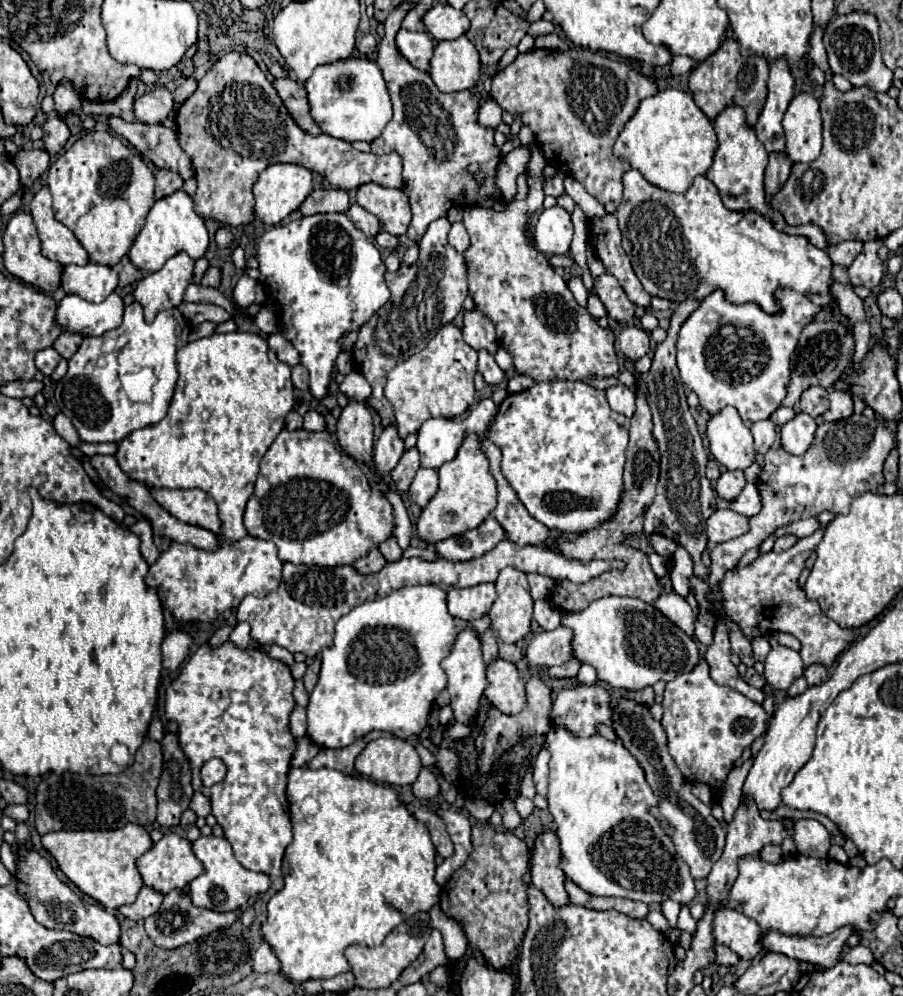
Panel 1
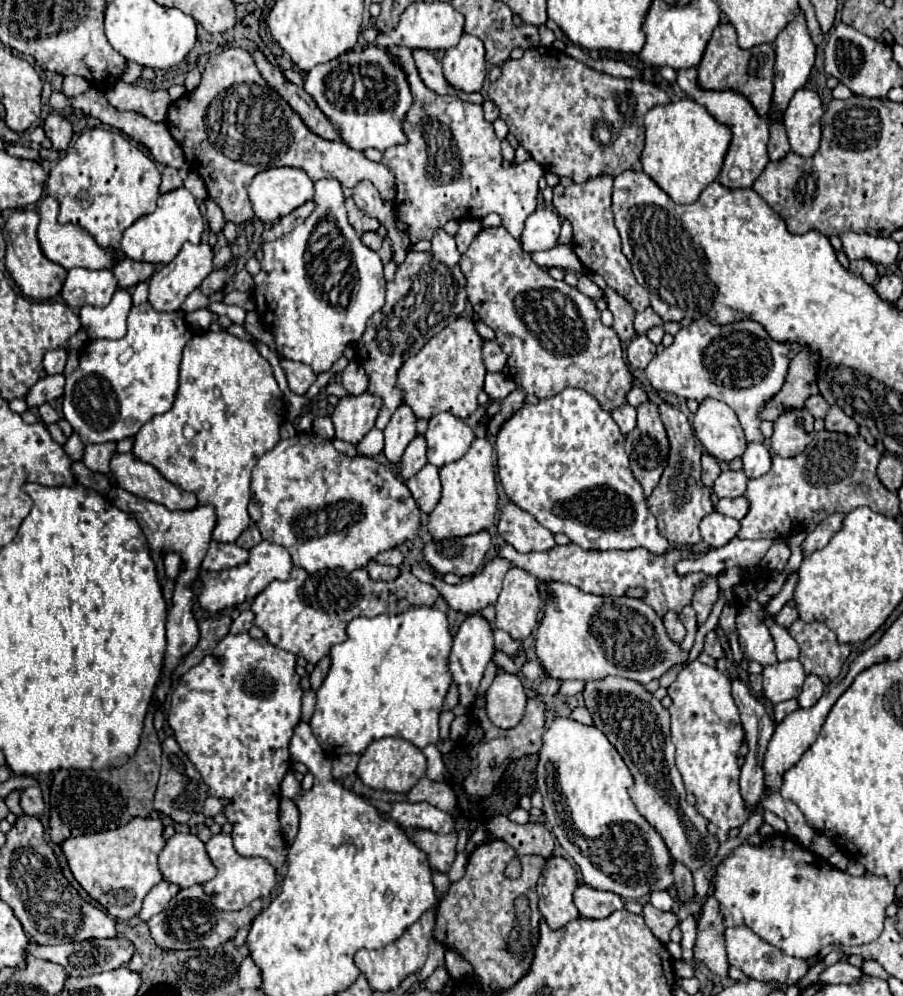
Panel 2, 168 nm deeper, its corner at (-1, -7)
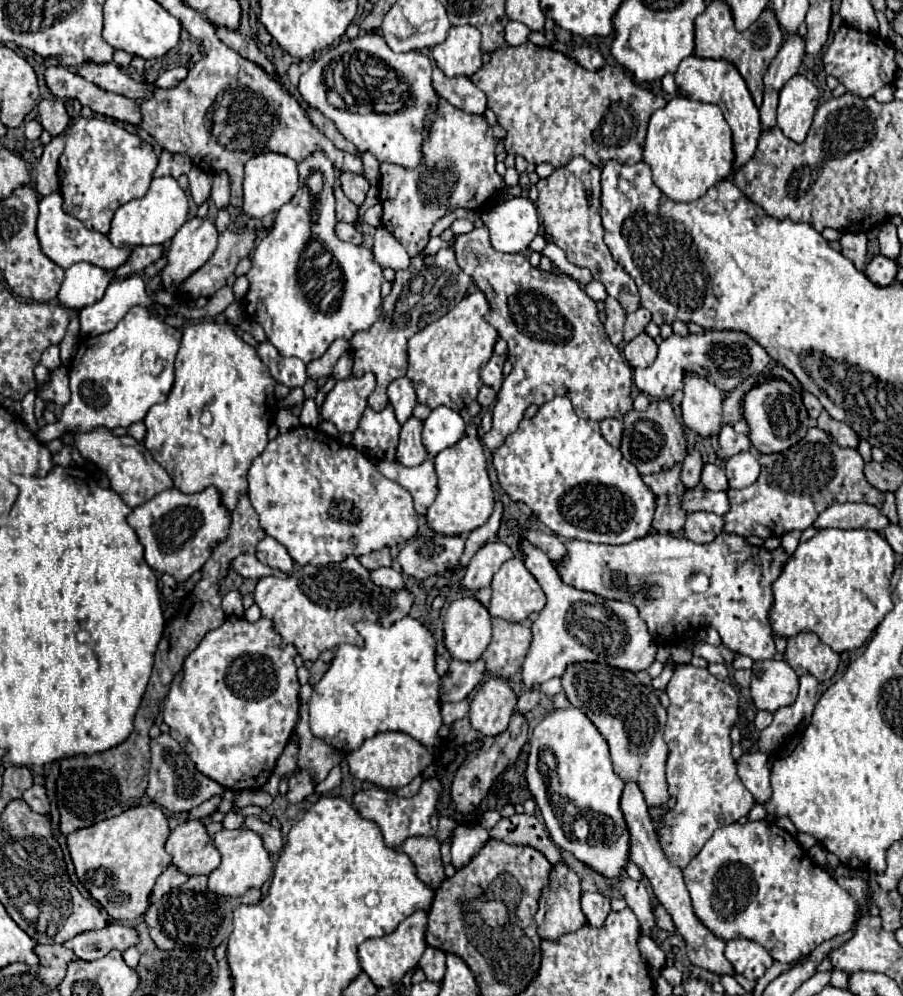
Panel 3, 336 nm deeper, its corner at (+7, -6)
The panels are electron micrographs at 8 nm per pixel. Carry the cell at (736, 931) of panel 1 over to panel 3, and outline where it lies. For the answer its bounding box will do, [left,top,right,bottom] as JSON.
[725,938,773,980]

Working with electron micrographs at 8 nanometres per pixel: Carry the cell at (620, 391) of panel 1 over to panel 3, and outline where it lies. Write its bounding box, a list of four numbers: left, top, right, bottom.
[601,418,623,448]

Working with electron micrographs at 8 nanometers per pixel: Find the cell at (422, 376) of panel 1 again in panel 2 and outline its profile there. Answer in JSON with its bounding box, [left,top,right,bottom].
[397,315,487,419]

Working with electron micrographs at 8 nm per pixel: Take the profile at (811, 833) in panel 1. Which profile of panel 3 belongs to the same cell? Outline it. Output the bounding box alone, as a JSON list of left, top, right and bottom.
[737,750,771,804]

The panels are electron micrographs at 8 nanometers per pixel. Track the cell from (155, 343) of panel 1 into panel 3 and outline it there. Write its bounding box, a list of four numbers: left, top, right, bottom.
[37,306,181,444]

